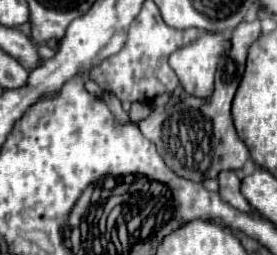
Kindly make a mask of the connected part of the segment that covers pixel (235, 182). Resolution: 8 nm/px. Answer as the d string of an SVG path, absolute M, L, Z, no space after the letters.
M220 172L218 174L218 184L220 184L220 198L234 206L240 212L248 212L250 204L248 200L240 194L240 178L234 172Z

